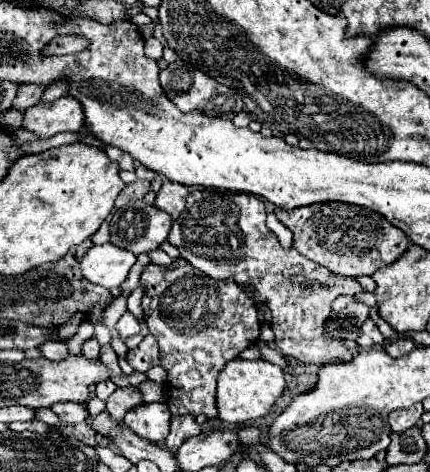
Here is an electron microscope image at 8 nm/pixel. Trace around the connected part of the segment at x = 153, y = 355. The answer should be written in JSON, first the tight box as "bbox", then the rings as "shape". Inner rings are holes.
{"bbox":[127,334,159,372],"shape":[[[147,334],[137,348],[127,352],[127,362],[137,372],[147,372],[151,366],[157,366],[159,364],[157,340],[151,334]]]}

